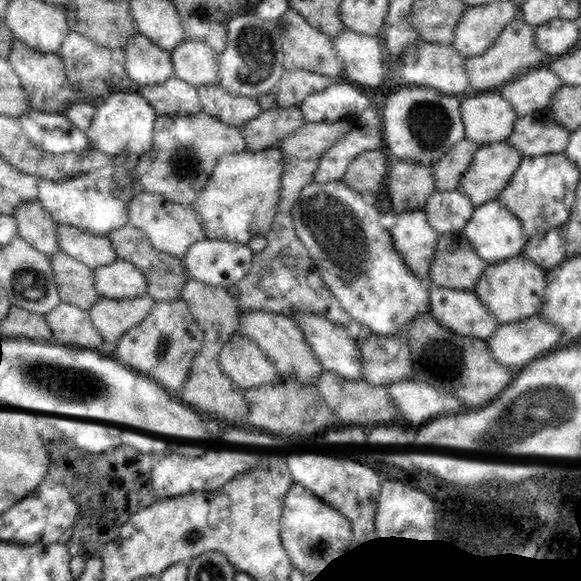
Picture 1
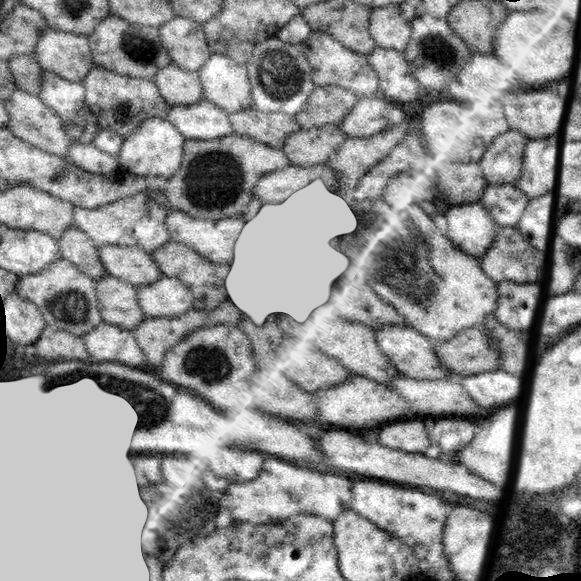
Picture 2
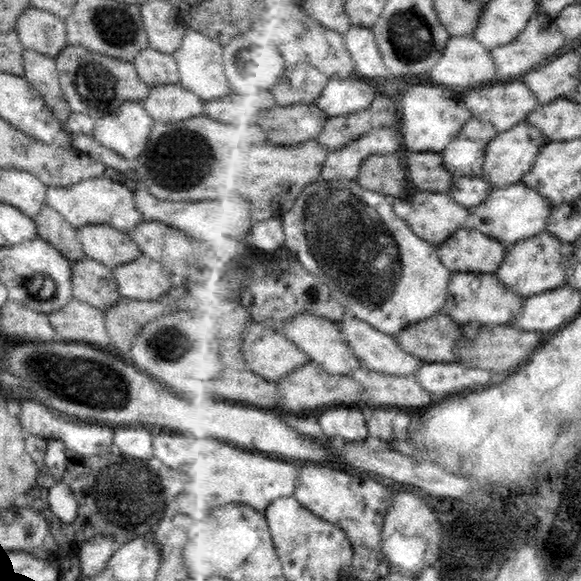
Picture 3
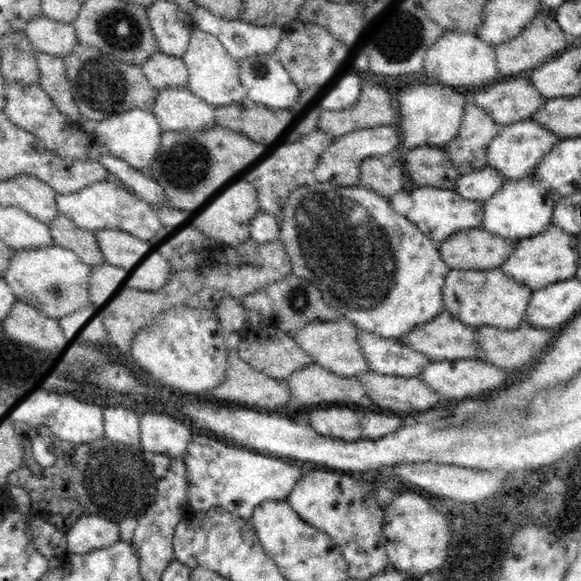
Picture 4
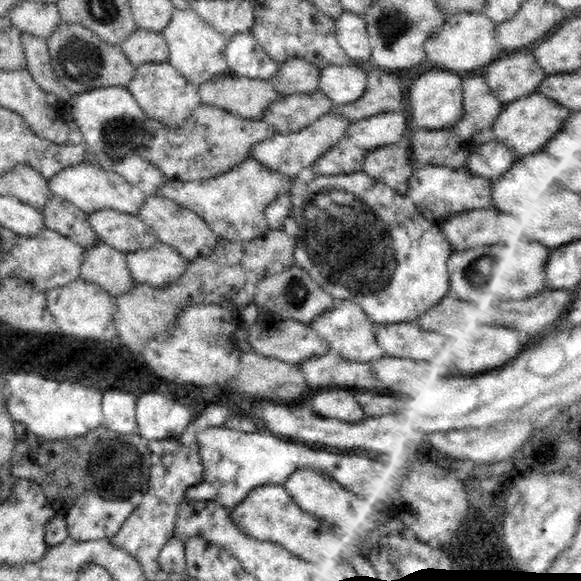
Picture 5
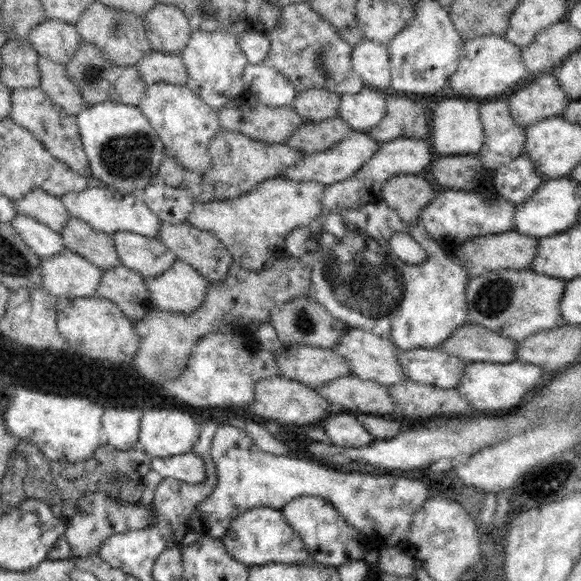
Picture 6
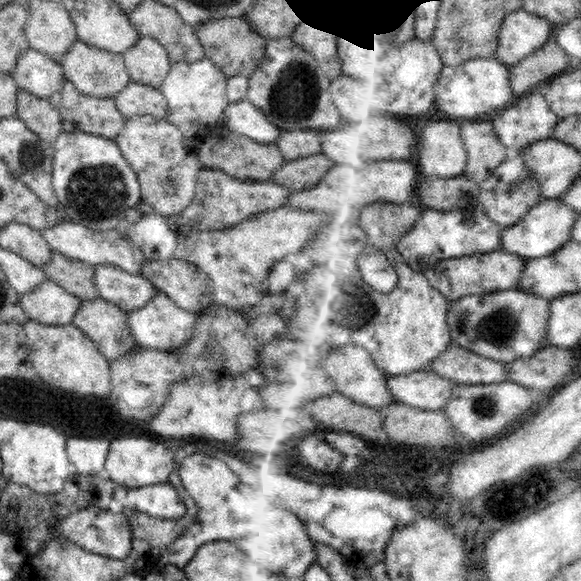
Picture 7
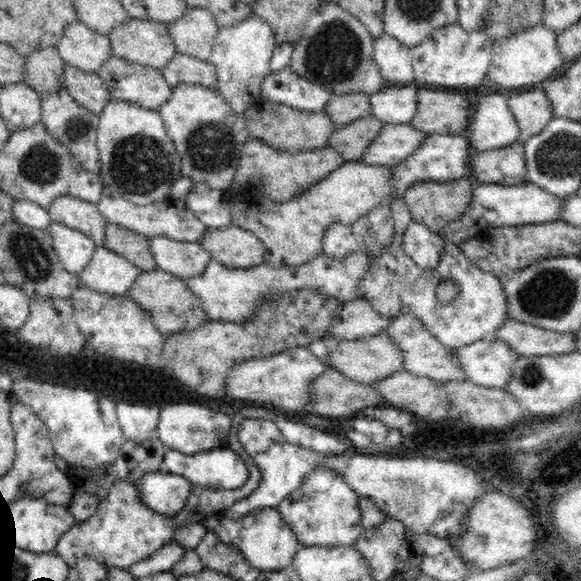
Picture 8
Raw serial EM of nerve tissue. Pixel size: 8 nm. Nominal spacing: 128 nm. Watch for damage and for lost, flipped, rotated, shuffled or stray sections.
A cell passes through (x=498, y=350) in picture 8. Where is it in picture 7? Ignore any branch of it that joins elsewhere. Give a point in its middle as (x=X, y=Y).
(x=425, y=390)

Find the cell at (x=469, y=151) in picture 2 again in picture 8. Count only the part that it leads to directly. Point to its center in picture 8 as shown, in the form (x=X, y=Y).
(x=491, y=125)

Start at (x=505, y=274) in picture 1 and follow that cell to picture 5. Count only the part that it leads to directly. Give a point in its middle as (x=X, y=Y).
(x=565, y=216)

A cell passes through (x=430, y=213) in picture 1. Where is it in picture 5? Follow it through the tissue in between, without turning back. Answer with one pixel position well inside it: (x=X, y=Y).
(x=493, y=159)

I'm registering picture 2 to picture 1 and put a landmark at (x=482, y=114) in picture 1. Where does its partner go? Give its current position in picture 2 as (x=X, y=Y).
(x=524, y=112)

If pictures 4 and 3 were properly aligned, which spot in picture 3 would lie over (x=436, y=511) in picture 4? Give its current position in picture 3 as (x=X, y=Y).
(x=439, y=508)

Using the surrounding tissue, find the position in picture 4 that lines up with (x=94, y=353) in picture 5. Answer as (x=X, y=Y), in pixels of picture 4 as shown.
(x=93, y=363)

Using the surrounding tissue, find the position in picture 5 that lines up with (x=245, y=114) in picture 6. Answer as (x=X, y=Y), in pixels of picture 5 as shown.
(x=232, y=93)

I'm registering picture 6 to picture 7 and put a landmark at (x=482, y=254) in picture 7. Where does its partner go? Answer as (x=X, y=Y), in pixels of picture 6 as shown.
(x=508, y=232)

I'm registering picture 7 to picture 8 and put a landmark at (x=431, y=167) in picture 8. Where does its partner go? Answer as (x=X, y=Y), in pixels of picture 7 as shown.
(x=387, y=193)

